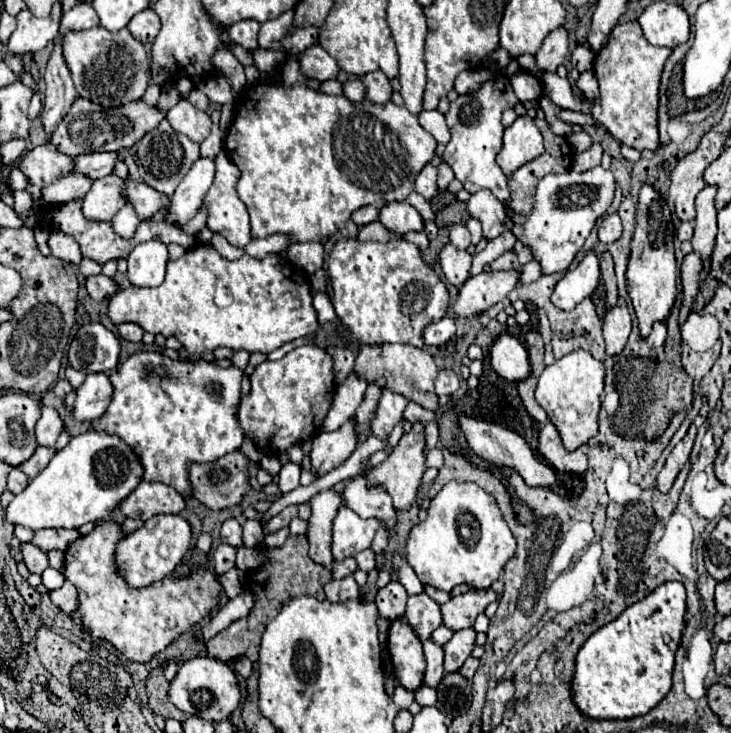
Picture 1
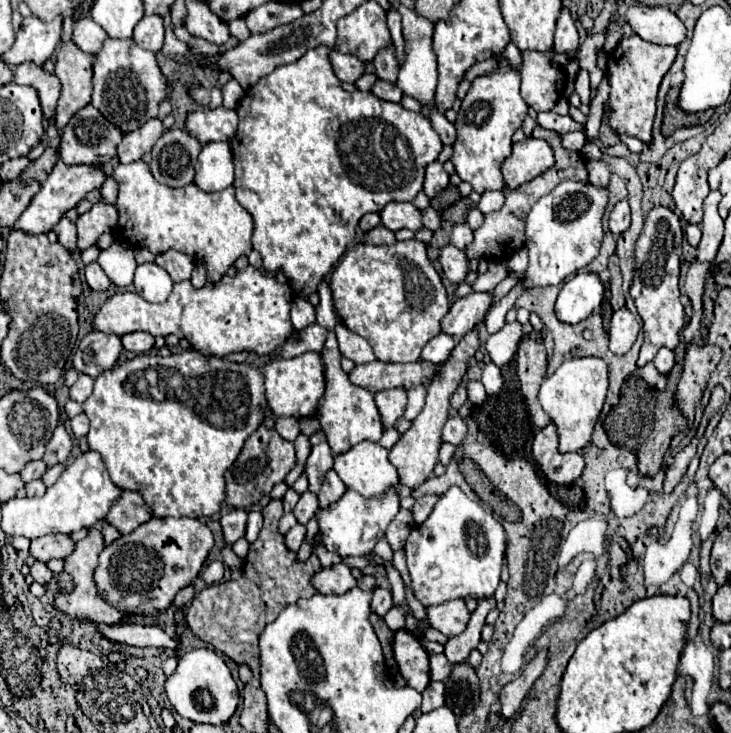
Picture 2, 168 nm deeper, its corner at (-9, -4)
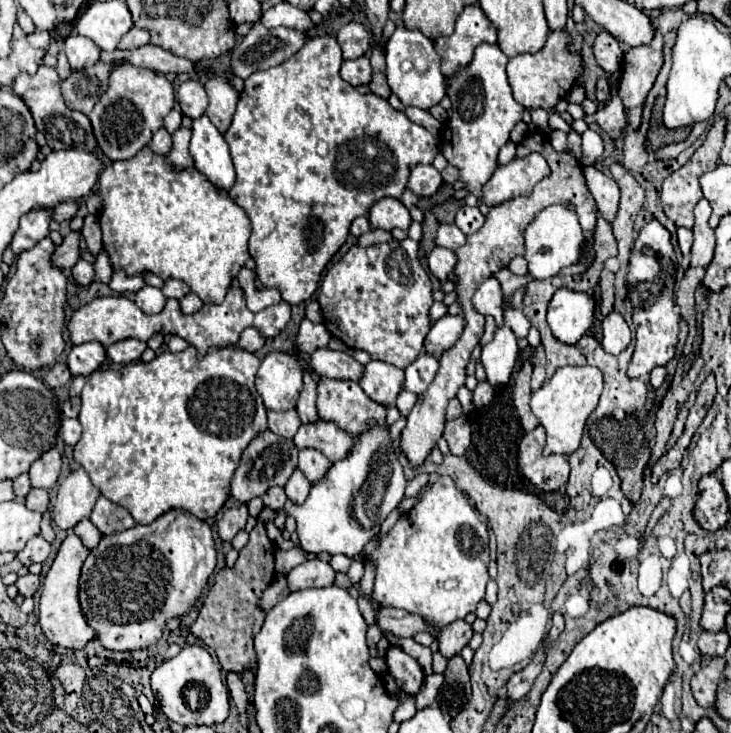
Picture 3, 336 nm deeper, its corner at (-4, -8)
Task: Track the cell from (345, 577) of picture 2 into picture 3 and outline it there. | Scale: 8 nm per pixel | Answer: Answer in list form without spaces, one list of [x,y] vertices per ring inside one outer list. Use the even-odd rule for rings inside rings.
[[[315,558],[295,566],[287,574],[287,586],[291,592],[303,588],[323,588],[323,586],[331,586],[333,578],[335,578],[335,570],[329,566],[329,562],[321,562]]]

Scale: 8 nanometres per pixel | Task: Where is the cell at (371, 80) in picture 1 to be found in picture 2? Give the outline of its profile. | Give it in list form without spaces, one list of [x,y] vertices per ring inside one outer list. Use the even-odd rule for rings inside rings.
[[[386,48],[380,50],[378,56],[374,58],[374,68],[376,68],[376,76],[380,80],[386,80],[390,84],[396,84],[396,68],[398,68],[398,60],[394,54],[394,48]]]

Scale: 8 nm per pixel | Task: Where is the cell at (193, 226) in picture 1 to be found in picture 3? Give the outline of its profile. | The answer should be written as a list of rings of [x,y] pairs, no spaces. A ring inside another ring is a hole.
[[[193,292],[187,294],[185,298],[181,298],[179,304],[181,304],[181,312],[183,314],[193,314],[193,312],[197,312],[203,306],[203,302],[199,300],[199,296],[195,296]]]

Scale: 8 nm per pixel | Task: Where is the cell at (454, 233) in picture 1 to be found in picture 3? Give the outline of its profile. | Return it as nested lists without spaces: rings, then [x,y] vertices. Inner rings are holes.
[[[439,224],[435,244],[449,250],[457,250],[459,246],[465,244],[465,234],[455,224]]]

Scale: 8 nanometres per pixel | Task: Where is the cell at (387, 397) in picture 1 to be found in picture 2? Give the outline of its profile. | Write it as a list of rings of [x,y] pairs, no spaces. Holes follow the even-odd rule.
[[[390,388],[384,392],[378,392],[376,396],[376,406],[382,416],[384,430],[390,430],[396,426],[396,422],[404,416],[406,408],[406,392],[402,388]]]

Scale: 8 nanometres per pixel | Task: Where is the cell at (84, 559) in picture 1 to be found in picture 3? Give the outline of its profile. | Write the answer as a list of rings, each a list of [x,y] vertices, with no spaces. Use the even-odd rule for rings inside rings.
[[[69,532],[43,580],[43,590],[41,590],[41,598],[39,598],[39,626],[45,634],[45,638],[55,646],[83,648],[89,640],[95,638],[93,628],[87,624],[87,620],[81,612],[81,604],[79,604],[79,596],[77,596],[79,572],[81,572],[81,566],[87,556],[89,556],[89,548],[83,546],[79,536]]]

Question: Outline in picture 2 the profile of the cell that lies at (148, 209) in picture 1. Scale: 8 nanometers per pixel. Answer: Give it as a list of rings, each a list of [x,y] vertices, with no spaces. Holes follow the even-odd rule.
[[[142,160],[118,164],[112,176],[120,186],[116,200],[120,220],[114,230],[118,242],[132,248],[146,246],[152,254],[174,248],[186,252],[192,260],[204,258],[208,266],[208,282],[216,282],[222,274],[226,274],[228,266],[232,266],[238,256],[248,256],[252,252],[250,238],[254,222],[250,212],[236,200],[234,186],[214,194],[206,194],[194,184],[184,188],[162,186],[152,178],[148,164]]]

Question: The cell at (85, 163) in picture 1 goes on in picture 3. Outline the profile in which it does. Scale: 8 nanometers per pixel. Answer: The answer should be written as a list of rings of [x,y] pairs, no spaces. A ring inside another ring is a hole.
[[[33,210],[25,214],[11,242],[11,250],[15,252],[15,256],[19,256],[19,252],[33,248],[41,238],[49,236],[49,222],[51,222],[51,210]]]

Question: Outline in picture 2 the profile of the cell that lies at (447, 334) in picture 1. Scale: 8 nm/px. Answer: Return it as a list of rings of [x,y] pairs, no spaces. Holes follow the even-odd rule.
[[[440,332],[440,336],[434,336],[422,350],[422,356],[420,360],[428,360],[428,362],[434,362],[434,364],[442,364],[446,362],[446,358],[450,356],[454,348],[454,338]]]

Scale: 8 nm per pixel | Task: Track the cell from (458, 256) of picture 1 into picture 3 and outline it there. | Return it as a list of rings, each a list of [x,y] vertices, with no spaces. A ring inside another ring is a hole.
[[[435,246],[435,248],[431,250],[431,254],[427,256],[427,266],[429,266],[431,274],[433,274],[439,282],[445,282],[445,280],[447,280],[447,276],[449,276],[449,274],[453,272],[453,268],[455,268],[455,262],[457,262],[455,254],[453,254],[451,250],[439,248],[439,246]]]

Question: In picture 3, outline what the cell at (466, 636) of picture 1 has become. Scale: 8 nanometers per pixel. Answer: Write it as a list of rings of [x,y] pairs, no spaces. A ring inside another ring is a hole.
[[[457,620],[457,622],[449,624],[447,628],[443,628],[443,632],[437,634],[439,652],[445,658],[451,658],[451,656],[459,654],[463,646],[467,646],[467,642],[471,640],[471,636],[473,636],[471,626],[467,622],[463,622],[463,620]]]

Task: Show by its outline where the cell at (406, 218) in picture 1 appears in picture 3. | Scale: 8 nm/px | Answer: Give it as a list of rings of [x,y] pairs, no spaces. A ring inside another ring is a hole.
[[[381,198],[381,200],[377,200],[369,208],[367,218],[369,218],[371,228],[383,228],[383,230],[393,230],[393,228],[407,230],[409,224],[411,224],[409,210],[397,198]]]

